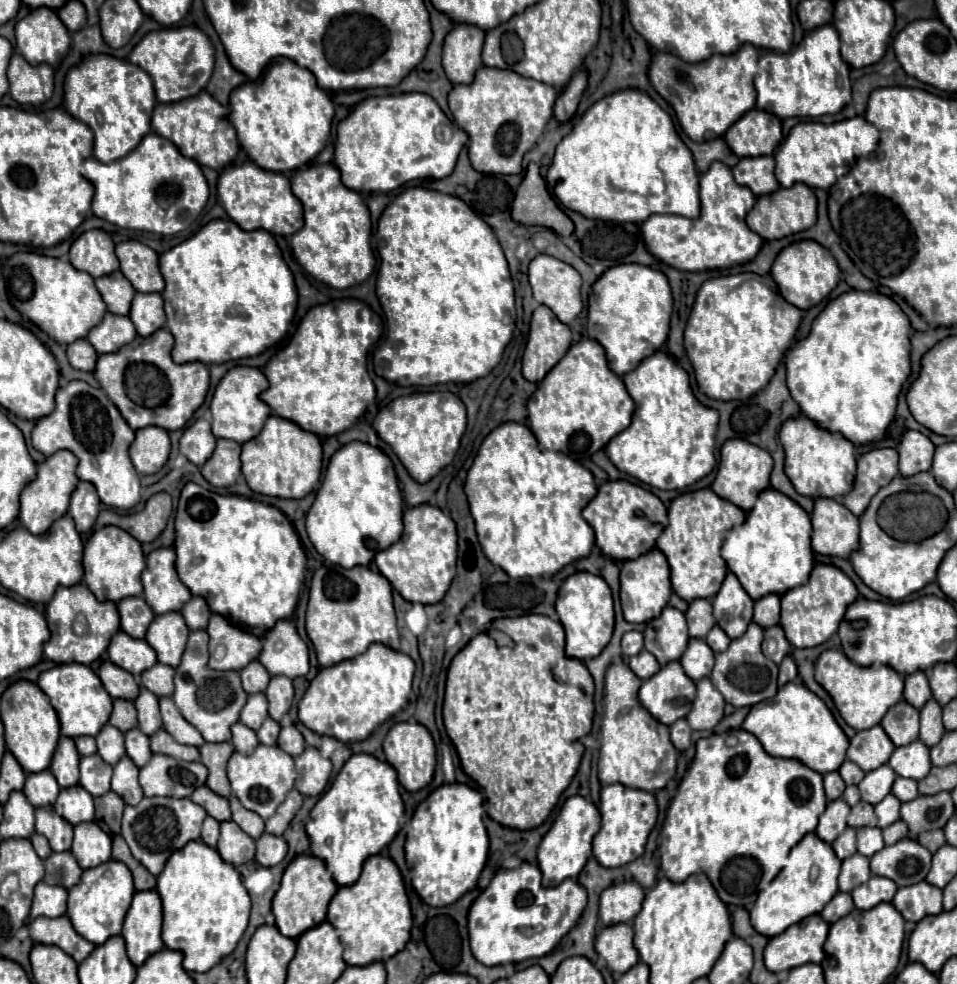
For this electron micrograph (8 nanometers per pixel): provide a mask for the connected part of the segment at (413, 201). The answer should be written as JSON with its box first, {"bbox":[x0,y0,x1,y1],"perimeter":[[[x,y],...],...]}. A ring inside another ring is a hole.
{"bbox":[372,187,514,387],"perimeter":[[[408,187],[404,193],[400,193],[382,213],[378,221],[378,231],[376,231],[376,241],[378,241],[378,255],[380,255],[380,269],[378,269],[378,281],[376,281],[376,295],[380,299],[382,311],[386,315],[386,325],[388,325],[388,335],[386,341],[378,347],[378,351],[372,357],[374,373],[390,383],[402,385],[402,387],[412,387],[412,385],[442,385],[442,383],[470,383],[480,377],[486,377],[502,359],[504,347],[508,345],[512,337],[512,327],[504,323],[504,317],[512,313],[514,309],[514,287],[508,271],[506,257],[502,253],[502,247],[494,235],[494,231],[458,197],[452,195],[442,195],[432,189],[424,187]]]}

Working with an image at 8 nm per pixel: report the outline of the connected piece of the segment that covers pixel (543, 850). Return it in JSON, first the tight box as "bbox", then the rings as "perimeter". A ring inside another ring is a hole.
{"bbox":[538,795,600,887],"perimeter":[[[580,795],[566,799],[554,825],[544,835],[538,847],[538,867],[542,871],[542,887],[556,887],[564,879],[578,877],[578,873],[592,855],[592,839],[598,833],[598,829],[600,829],[600,813],[592,801]]]}

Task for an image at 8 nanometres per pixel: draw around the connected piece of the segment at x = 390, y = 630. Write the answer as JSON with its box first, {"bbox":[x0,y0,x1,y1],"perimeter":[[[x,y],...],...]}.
{"bbox":[306,565,400,667],"perimeter":[[[322,565],[310,585],[306,611],[306,631],[314,645],[320,667],[332,667],[340,661],[364,653],[372,643],[382,643],[394,651],[400,649],[400,633],[392,607],[392,585],[380,573],[368,567],[344,569]]]}

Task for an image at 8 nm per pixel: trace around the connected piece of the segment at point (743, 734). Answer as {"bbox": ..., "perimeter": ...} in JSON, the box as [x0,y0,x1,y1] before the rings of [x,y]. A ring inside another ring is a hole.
{"bbox":[658,729,826,909],"perimeter":[[[744,729],[710,735],[696,743],[696,757],[668,807],[666,821],[658,837],[660,869],[674,883],[682,883],[682,879],[702,871],[708,875],[726,905],[752,909],[758,893],[784,867],[790,849],[806,833],[814,833],[818,815],[822,815],[824,809],[826,793],[822,791],[820,773],[808,769],[796,759],[778,759],[768,755],[760,741]]]}

